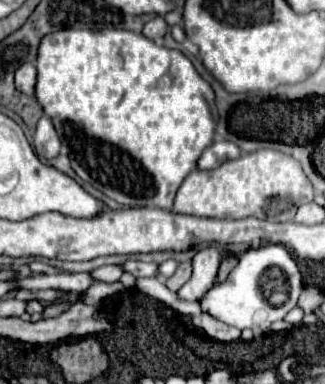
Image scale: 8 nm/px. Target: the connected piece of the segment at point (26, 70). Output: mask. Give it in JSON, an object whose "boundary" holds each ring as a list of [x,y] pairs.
{"boundary":[[[24,63],[16,69],[16,89],[34,95],[34,85],[36,85],[36,69],[32,63]]]}

